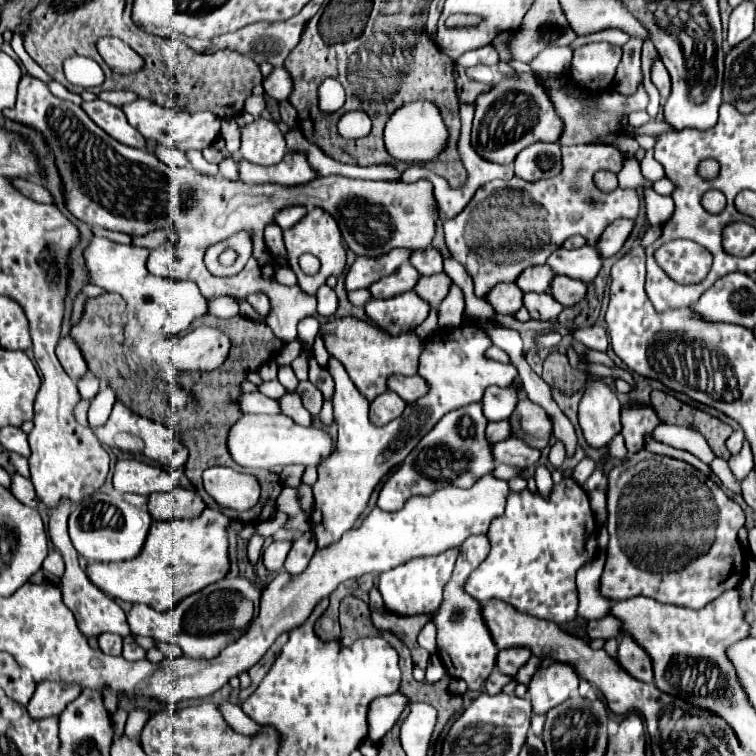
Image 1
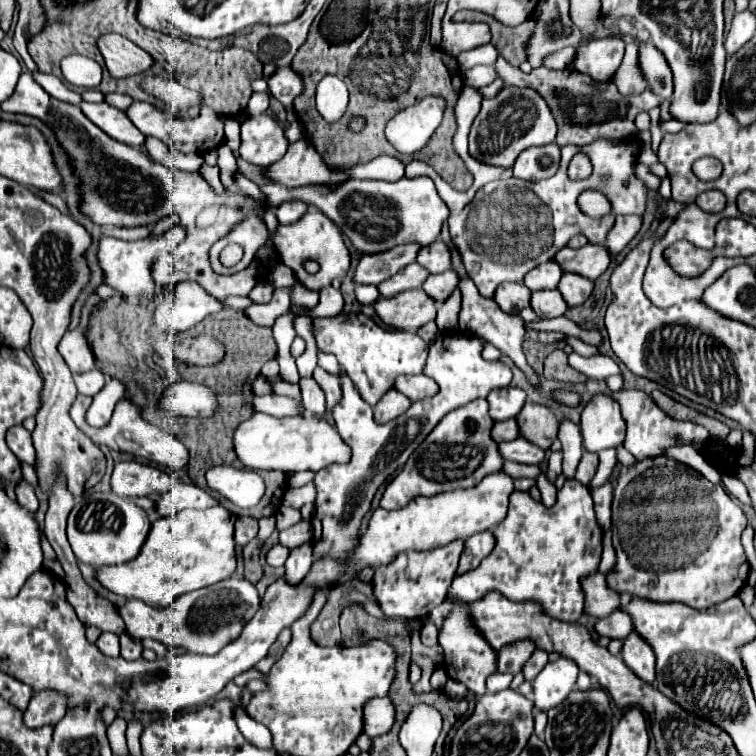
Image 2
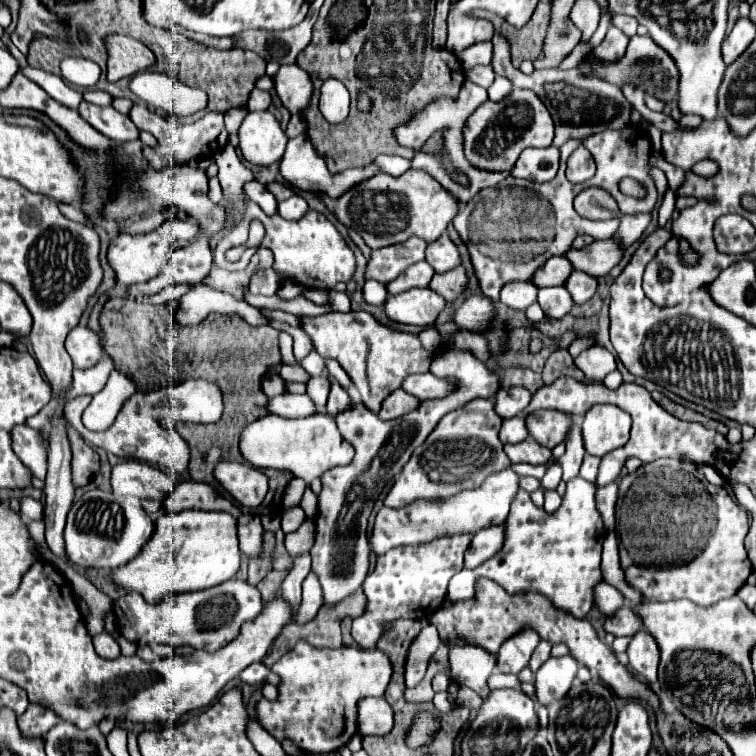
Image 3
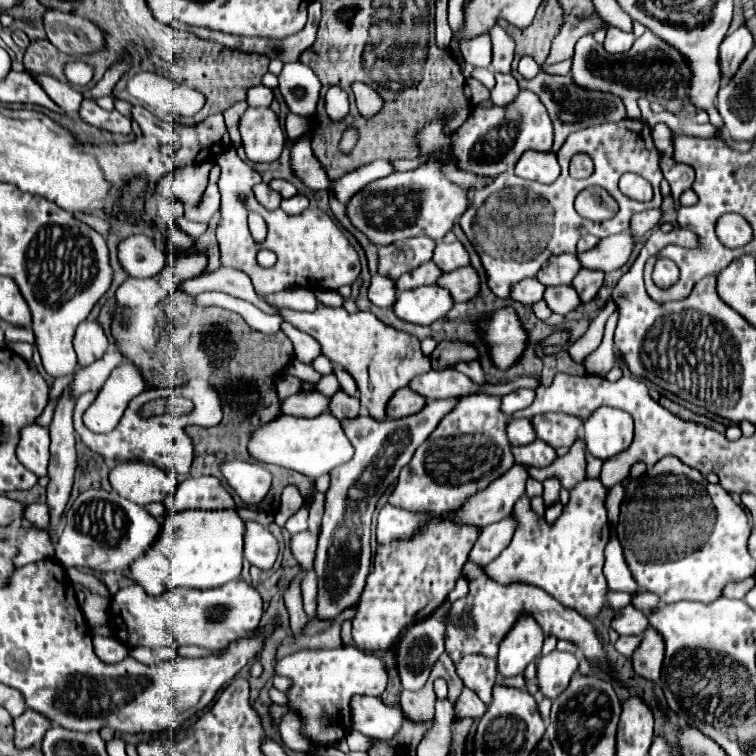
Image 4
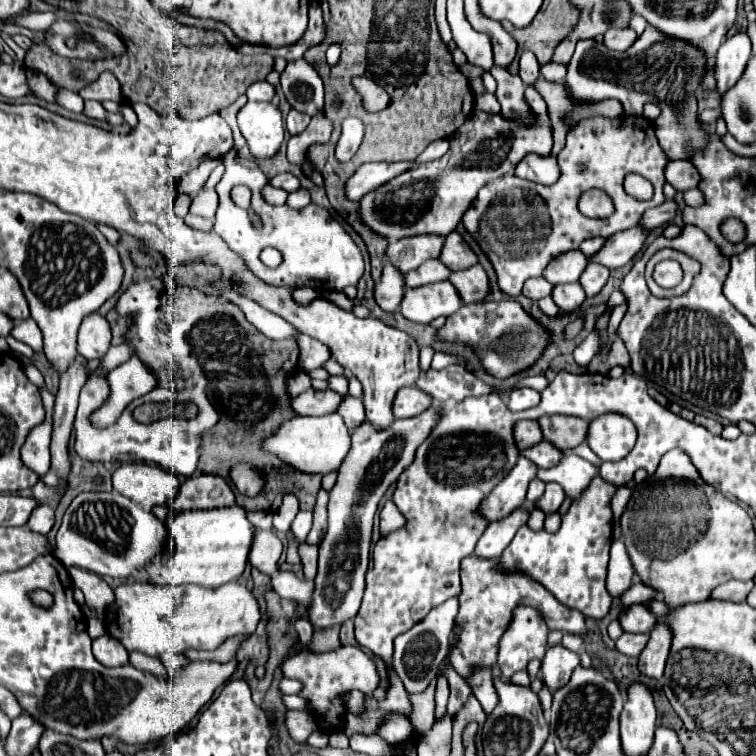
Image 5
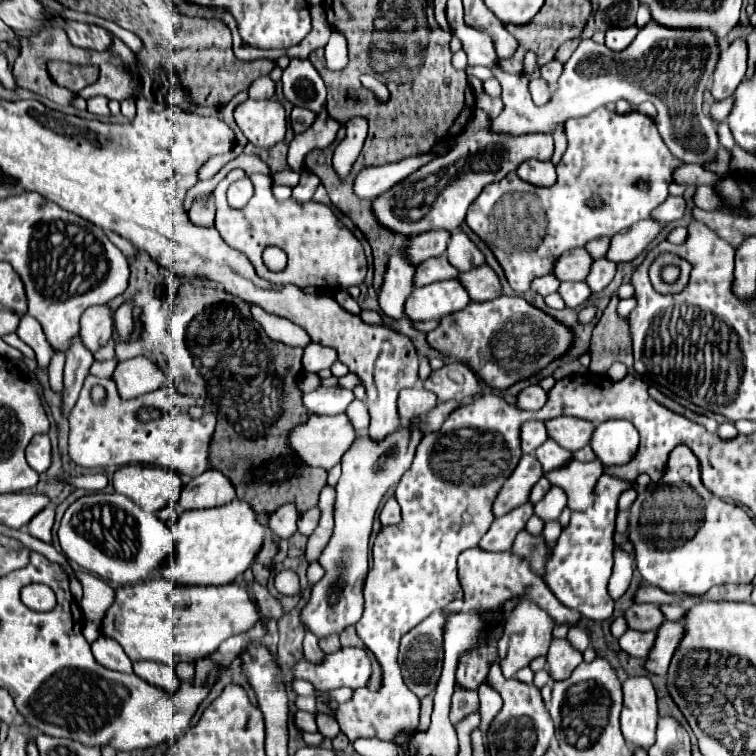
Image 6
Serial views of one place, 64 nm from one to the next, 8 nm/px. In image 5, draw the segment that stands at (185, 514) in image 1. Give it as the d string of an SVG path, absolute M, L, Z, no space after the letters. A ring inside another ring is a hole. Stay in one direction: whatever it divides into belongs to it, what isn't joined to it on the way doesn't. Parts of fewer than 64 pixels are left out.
M202 474L188 478L178 496L168 504L172 512L200 510L200 508L224 508L234 506L234 494L224 478L216 474ZM247 511L247 518L253 524L254 527L270 530L273 528L273 513L272 512L262 512L262 511Z

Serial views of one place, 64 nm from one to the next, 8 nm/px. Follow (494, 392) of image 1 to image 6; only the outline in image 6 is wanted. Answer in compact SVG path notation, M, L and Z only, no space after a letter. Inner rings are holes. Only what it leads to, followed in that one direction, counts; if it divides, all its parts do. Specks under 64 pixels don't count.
M528 386L518 394L516 406L520 406L520 410L538 410L542 408L546 402L546 390L542 390L540 386Z

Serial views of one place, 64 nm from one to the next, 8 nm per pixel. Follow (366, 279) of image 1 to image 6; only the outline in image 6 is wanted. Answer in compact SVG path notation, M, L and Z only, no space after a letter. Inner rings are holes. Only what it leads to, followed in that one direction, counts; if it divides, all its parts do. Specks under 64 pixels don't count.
M444 230L416 234L414 238L404 238L404 242L400 244L400 250L404 250L404 254L408 254L408 262L412 262L412 266L418 266L420 262L424 262L432 256L442 256L446 250L448 238L450 238L450 234Z

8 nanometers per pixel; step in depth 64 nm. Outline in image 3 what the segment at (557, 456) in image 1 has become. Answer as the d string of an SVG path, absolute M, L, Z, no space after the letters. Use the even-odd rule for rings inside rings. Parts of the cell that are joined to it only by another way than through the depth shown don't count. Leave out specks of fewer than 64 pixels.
M552 460L552 462L548 464L548 470L546 470L544 478L542 478L542 486L544 486L544 488L550 488L550 490L554 490L554 488L558 486L560 478L562 478L562 470L560 470L560 464L558 464L556 460Z

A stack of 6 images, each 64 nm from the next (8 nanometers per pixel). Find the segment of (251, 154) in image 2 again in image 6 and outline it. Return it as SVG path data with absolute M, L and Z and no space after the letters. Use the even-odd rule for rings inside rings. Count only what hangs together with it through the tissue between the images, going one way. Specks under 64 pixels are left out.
M246 100L234 110L234 120L250 144L272 148L284 140L286 114L278 100Z

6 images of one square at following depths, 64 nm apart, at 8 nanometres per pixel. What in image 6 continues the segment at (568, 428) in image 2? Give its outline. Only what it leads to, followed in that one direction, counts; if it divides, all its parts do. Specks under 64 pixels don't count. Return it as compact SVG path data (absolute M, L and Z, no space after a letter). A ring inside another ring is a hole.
M570 460L566 466L548 472L546 478L568 494L570 510L586 510L592 502L594 484L602 476L602 472L604 470L598 460L594 462Z

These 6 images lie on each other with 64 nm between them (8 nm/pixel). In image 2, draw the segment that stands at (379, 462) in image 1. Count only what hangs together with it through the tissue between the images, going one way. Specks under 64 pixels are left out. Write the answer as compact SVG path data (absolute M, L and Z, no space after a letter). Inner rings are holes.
M440 334L428 352L428 362L424 364L424 374L430 376L438 386L438 394L414 402L406 414L390 420L388 424L376 424L372 418L372 408L362 400L358 390L352 386L344 368L340 368L340 388L342 398L332 408L336 428L340 438L350 446L352 458L346 464L332 464L316 474L316 508L312 514L314 532L314 556L334 556L344 558L346 552L358 542L360 522L370 510L376 490L396 474L408 460L408 456L422 444L422 440L432 432L432 428L450 412L476 398L486 398L492 388L506 388L512 382L512 370L502 362L486 362L482 358L484 340L466 334Z

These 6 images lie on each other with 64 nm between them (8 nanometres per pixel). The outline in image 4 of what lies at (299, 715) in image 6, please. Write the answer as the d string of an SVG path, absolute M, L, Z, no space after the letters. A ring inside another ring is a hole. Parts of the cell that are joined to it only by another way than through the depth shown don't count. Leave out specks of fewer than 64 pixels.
M288 712L280 722L280 736L286 748L294 752L308 752L310 742L302 738L300 734L300 718L294 712Z

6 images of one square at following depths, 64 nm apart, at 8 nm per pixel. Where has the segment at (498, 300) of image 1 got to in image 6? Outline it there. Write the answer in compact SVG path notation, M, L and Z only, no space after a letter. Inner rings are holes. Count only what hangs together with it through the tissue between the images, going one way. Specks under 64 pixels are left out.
M548 274L548 276L540 276L540 278L532 280L530 290L534 290L534 292L536 292L536 294L540 294L540 296L548 296L548 294L556 292L556 290L558 290L558 286L560 286L560 282L558 282L552 274Z

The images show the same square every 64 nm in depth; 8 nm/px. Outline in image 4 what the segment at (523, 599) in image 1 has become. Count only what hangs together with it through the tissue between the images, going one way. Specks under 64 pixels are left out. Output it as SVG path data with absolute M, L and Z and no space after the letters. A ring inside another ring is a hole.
M600 480L578 482L570 490L570 500L564 506L560 518L552 524L530 508L528 496L522 496L512 512L512 518L516 518L512 542L500 552L498 558L484 566L484 572L504 586L538 586L556 598L562 606L574 608L584 618L598 614L606 604L606 578L602 574L602 564L604 546L610 538L604 496L606 488ZM460 576L460 578L456 580L456 586L452 588L448 600L454 602L454 600L458 600L458 598L464 598L466 594L468 594L468 578L466 578L466 576Z

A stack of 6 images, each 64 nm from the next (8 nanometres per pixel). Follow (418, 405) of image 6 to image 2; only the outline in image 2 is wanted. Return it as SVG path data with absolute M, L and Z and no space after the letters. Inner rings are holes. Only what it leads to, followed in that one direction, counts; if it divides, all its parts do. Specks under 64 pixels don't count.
M388 390L380 398L380 402L374 406L374 418L376 418L376 422L386 424L386 422L398 418L400 414L404 414L410 404L412 402L404 394L400 394L398 390Z

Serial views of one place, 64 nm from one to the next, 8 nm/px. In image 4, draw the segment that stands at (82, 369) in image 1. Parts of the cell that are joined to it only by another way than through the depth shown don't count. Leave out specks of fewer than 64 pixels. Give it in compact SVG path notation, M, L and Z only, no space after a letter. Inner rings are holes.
M82 322L74 334L74 352L80 366L90 366L100 360L108 348L108 338L96 322Z

